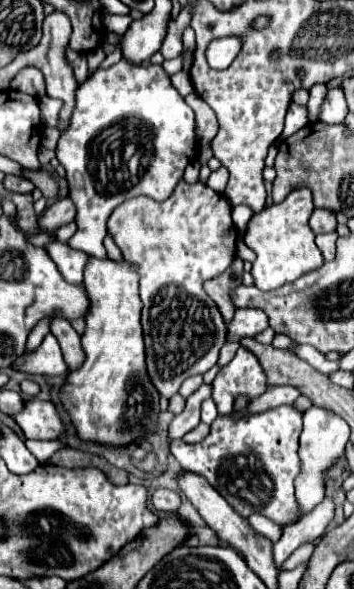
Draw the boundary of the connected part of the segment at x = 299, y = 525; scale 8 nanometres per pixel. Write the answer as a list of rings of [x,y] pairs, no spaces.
[[[325,497],[313,511],[305,513],[297,523],[283,527],[281,539],[273,545],[273,559],[277,565],[283,565],[283,561],[303,543],[315,541],[321,537],[327,529],[327,525],[333,519],[335,501],[331,497]]]

